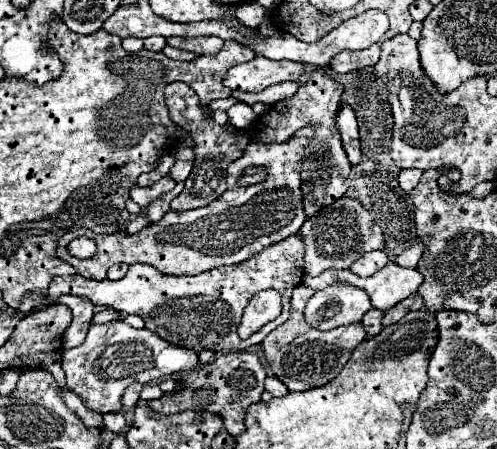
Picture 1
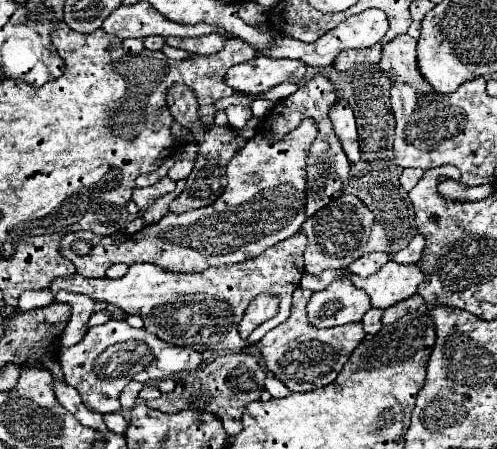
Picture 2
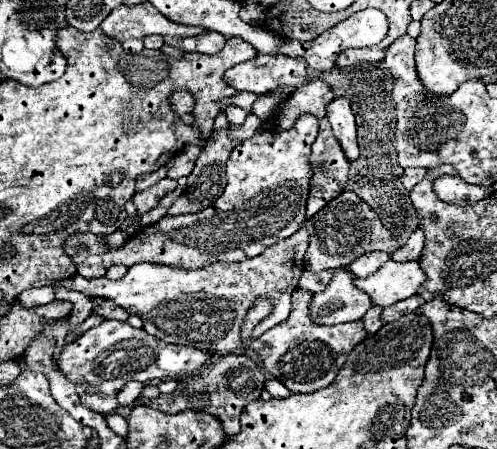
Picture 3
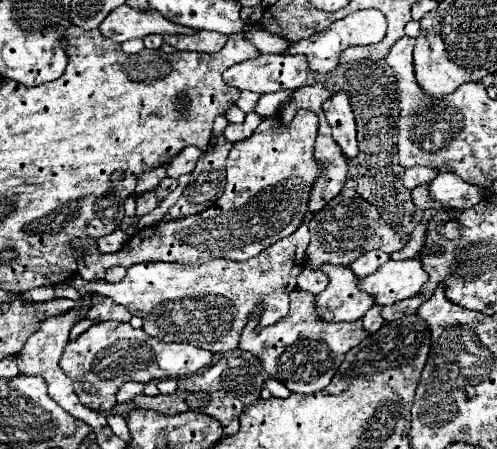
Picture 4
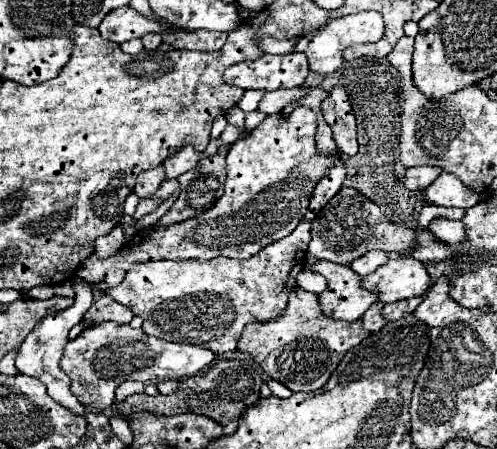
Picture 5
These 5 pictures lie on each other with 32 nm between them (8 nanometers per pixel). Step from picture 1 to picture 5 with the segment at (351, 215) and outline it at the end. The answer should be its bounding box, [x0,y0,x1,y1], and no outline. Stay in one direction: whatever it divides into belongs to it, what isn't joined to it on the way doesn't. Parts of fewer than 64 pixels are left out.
[306,188,448,266]

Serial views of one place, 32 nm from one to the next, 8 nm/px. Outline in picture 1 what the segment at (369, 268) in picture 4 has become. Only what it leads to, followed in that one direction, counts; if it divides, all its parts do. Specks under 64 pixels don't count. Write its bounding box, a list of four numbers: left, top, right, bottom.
[350,250,388,276]

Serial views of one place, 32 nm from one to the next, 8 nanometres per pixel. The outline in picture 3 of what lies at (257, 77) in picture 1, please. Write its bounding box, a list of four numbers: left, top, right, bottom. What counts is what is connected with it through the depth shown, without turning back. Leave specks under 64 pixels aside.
[224,54,306,94]

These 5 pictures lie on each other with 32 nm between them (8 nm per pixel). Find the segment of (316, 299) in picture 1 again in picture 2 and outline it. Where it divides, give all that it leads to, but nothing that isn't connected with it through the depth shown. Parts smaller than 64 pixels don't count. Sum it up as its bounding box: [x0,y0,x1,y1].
[308,276,370,328]

